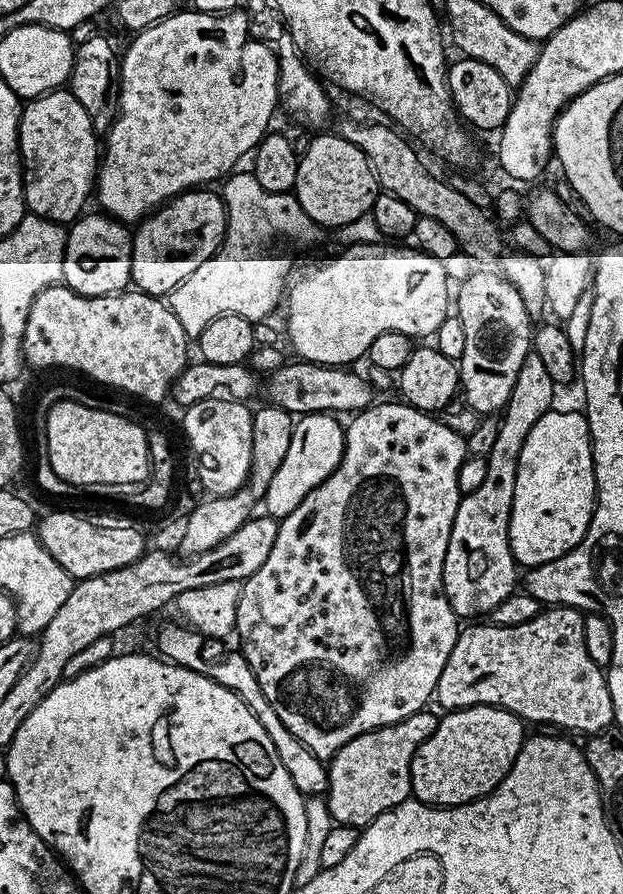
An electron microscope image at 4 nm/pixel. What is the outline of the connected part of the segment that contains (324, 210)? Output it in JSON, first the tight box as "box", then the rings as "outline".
{"box":[294,134,378,230],"outline":[[[339,134],[314,137],[299,161],[294,195],[316,224],[335,230],[371,213],[378,195],[376,176],[366,154],[346,137]]]}

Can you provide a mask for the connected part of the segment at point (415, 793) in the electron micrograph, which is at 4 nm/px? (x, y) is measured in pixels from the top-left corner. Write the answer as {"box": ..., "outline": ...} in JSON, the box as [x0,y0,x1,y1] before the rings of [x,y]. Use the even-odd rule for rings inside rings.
{"box":[412,704,526,808],"outline":[[[489,704],[473,708],[458,708],[439,717],[434,734],[418,746],[416,757],[412,759],[412,796],[423,804],[441,808],[455,808],[458,804],[468,804],[471,800],[481,800],[495,788],[500,787],[512,763],[518,758],[520,747],[526,739],[525,721],[504,708]]]}

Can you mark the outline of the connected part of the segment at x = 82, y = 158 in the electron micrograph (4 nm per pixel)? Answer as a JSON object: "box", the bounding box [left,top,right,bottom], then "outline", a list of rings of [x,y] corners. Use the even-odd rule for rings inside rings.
{"box":[20,90,98,226],"outline":[[[70,90],[46,92],[43,96],[31,97],[31,99],[23,105],[20,114],[20,162],[24,173],[24,203],[27,211],[31,213],[31,215],[52,220],[55,224],[61,226],[68,226],[85,211],[84,203],[87,202],[88,196],[90,200],[90,197],[93,195],[94,181],[98,171],[98,140],[96,144],[96,139],[98,139],[98,133],[96,129],[92,127],[90,114],[86,114],[86,110],[82,110],[82,102],[78,102],[78,98],[74,98],[74,94]]]}

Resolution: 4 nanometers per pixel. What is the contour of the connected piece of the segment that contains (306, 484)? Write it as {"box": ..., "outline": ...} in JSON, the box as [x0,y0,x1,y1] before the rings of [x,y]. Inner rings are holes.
{"box":[262,414,346,520],"outline":[[[304,414],[295,421],[286,458],[282,458],[282,466],[278,466],[278,474],[274,474],[262,501],[263,511],[273,520],[285,520],[300,505],[302,498],[310,494],[310,490],[334,474],[344,453],[346,431],[345,425],[336,420],[339,419],[332,414]]]}

